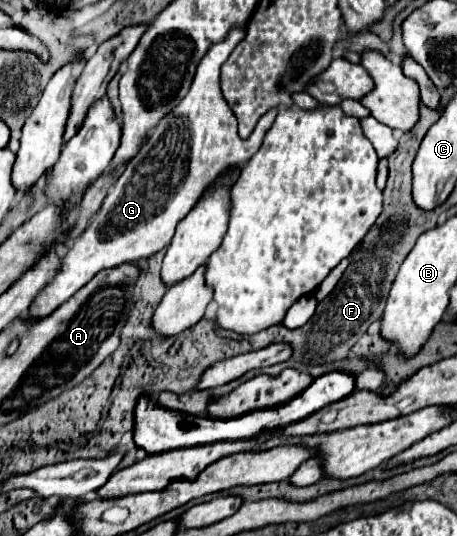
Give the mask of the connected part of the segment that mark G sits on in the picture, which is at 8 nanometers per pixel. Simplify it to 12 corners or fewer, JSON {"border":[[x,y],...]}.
{"border":[[209,48],[189,94],[109,188],[99,216],[29,306],[51,314],[99,270],[169,246],[241,140]]}

